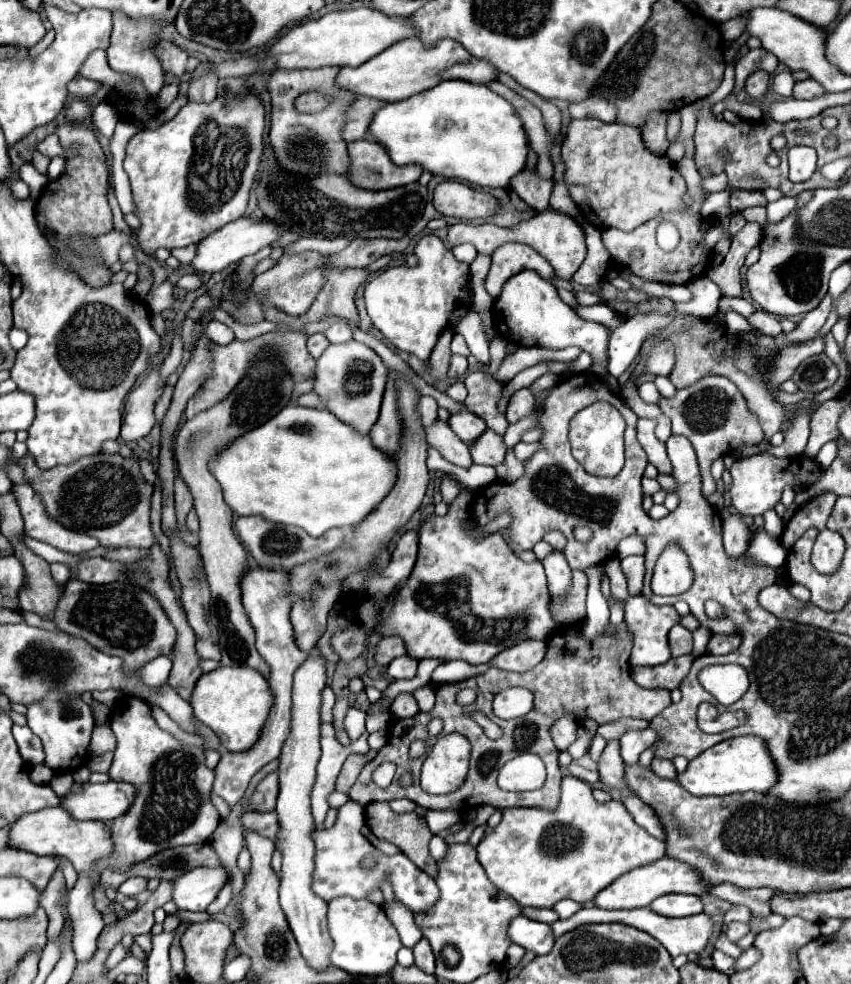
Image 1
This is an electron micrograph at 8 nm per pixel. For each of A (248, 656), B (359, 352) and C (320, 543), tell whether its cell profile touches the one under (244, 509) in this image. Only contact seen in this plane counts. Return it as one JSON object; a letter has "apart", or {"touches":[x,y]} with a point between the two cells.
{"A":{"touches":[227,445]},"B":{"touches":[345,422]},"C":{"touches":[291,525]}}

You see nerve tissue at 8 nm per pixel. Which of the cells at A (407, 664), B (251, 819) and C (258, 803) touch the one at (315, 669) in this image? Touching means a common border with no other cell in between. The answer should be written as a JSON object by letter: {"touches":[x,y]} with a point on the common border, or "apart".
{"A":"apart","B":{"touches":[279,824]},"C":{"touches":[278,790]}}

